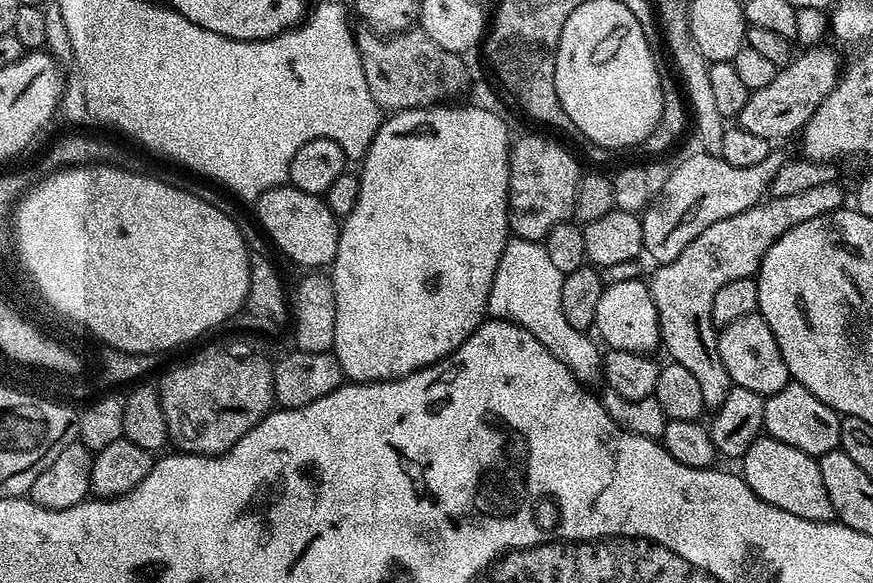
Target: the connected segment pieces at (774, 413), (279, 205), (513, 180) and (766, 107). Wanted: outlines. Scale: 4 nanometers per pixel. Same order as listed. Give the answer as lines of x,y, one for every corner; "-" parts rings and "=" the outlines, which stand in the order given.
789,382
785,388
778,390
778,394
769,396
764,401
764,432
778,442
786,442
786,446
794,446
794,450
802,450
802,454
810,454
817,458
840,447
841,419
840,413
834,411
830,406
826,406
826,402
818,402
818,398
814,398
814,394
810,394
810,390
806,390
806,386
795,382
=
281,186
266,190
254,202
256,216
264,227
264,232
276,243
276,248
288,260
301,264
304,270
324,270
331,265
338,250
341,221
333,214
323,195
315,196
306,190
298,190
291,186
=
520,136
511,141
510,151
508,153
508,227
512,236
520,236
523,240
543,241
544,237
550,234
550,230
554,230
554,226
571,221
576,210
576,195
578,194
578,186
582,169
580,164
563,148
560,144
555,144
552,140
547,140
544,136
=
805,47
801,56
800,53
793,55
788,65
777,71
770,86
762,86
762,90
751,93
746,106
742,106
740,111
739,127
750,130
750,134
758,134
758,138
766,138
769,142
784,140
795,132
796,135
803,133
814,110
822,106
830,90
834,90
834,86
840,81
840,56
834,49
824,47

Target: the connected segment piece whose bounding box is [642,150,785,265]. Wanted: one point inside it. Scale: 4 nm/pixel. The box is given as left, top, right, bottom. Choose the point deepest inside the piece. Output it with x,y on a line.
703,189

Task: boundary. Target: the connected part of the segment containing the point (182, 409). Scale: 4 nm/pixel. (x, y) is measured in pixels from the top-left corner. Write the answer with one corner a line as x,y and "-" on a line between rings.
216,352
189,364
172,368
158,383
162,414
166,414
168,438
177,444
181,453
190,456
220,456
229,452
244,435
274,408
274,382
271,363
259,360
256,356
231,356
228,352

